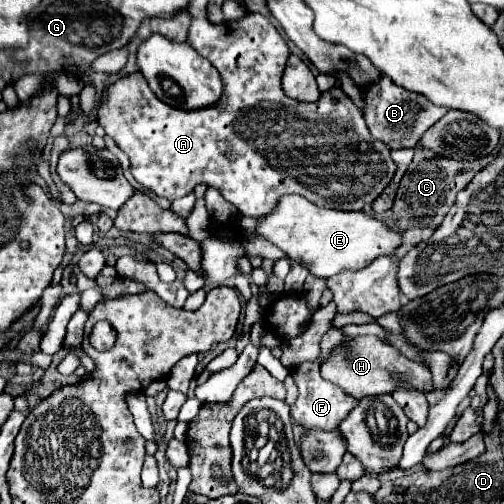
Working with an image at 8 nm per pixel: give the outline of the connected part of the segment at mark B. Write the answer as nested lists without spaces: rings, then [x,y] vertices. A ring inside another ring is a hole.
[[[381,75],[381,81],[377,81],[373,89],[359,89],[359,91],[363,95],[363,115],[371,135],[389,145],[389,149],[415,147],[421,135],[447,113],[445,107],[433,105],[427,97],[421,97],[419,93],[409,93],[409,89],[401,89],[385,75]]]

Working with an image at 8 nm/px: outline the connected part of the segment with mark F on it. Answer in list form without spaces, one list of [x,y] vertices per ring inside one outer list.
[[[331,327],[325,335],[323,335],[323,341],[321,341],[321,357],[317,361],[307,361],[307,363],[301,363],[293,369],[293,379],[299,387],[299,397],[295,401],[295,405],[291,405],[291,417],[303,427],[303,429],[335,429],[339,425],[339,421],[357,405],[357,399],[355,397],[349,397],[347,393],[343,393],[343,390],[334,385],[333,383],[326,381],[319,375],[319,363],[327,357],[329,349],[339,345],[343,341],[343,333],[335,327]]]

